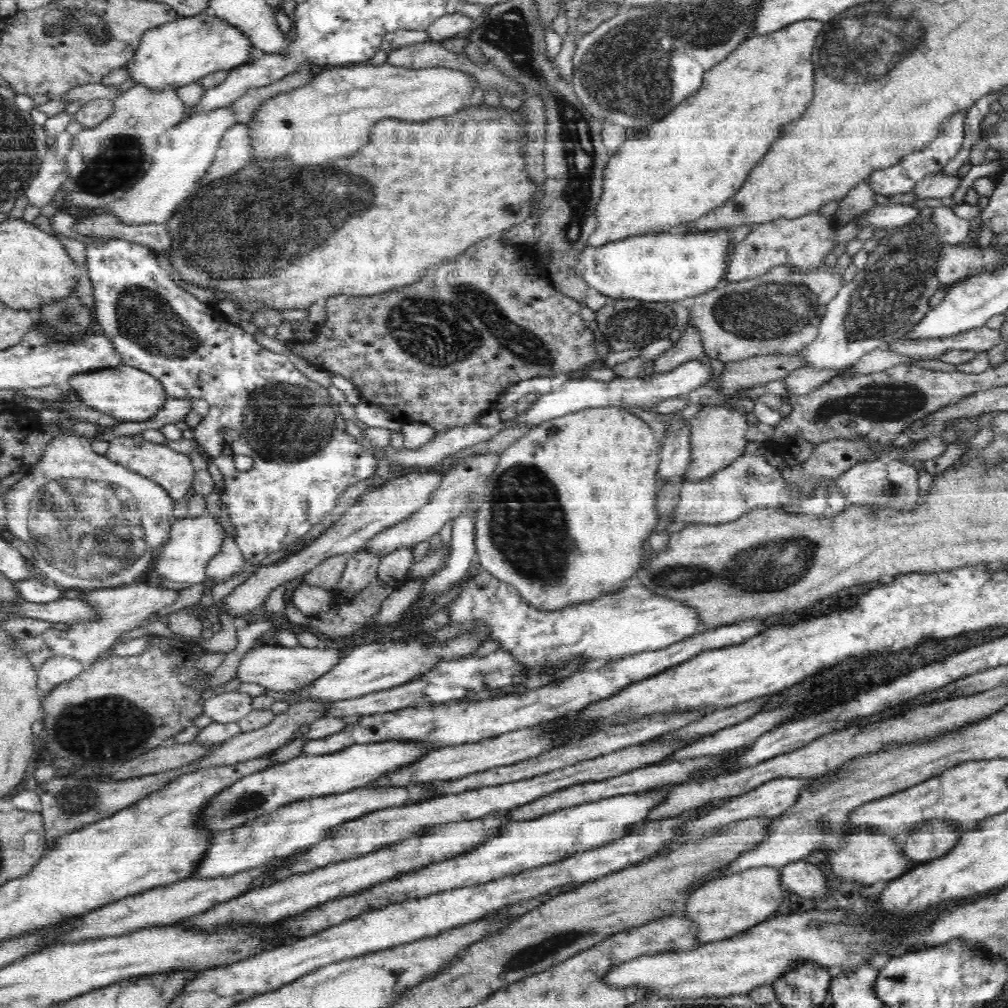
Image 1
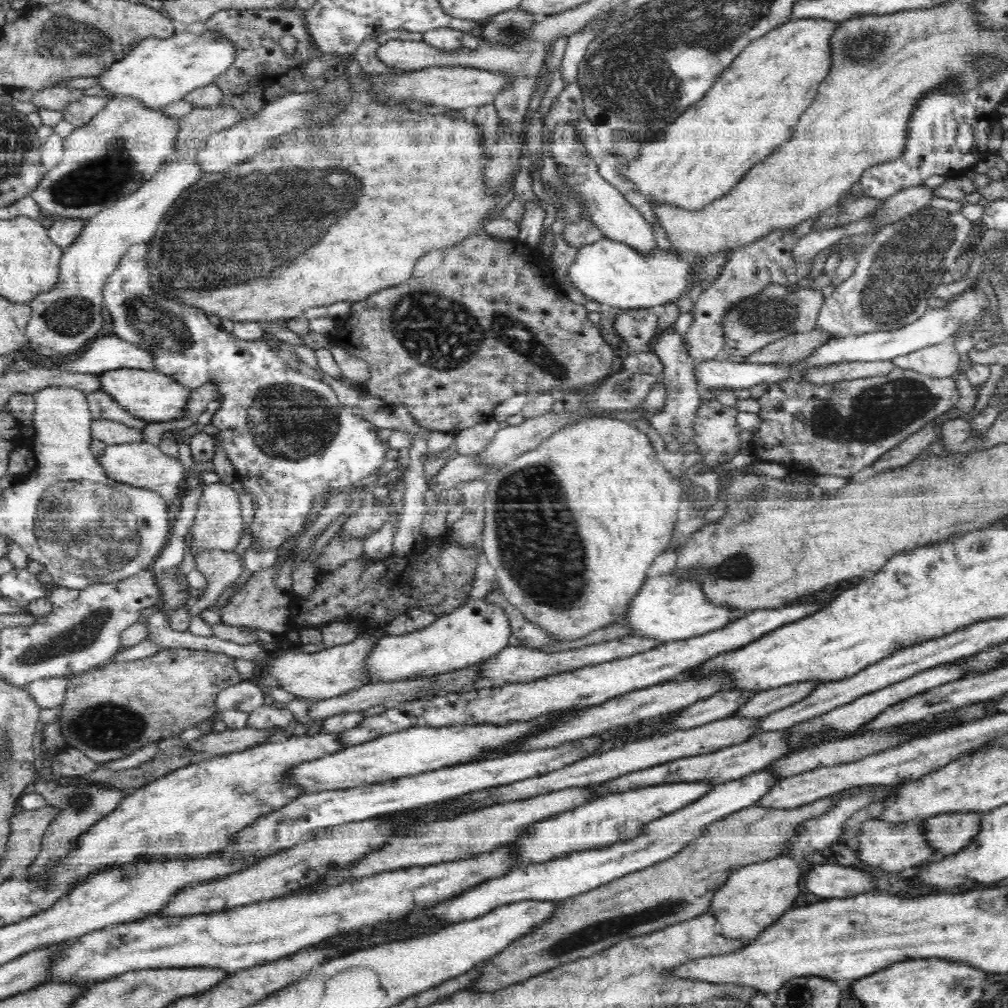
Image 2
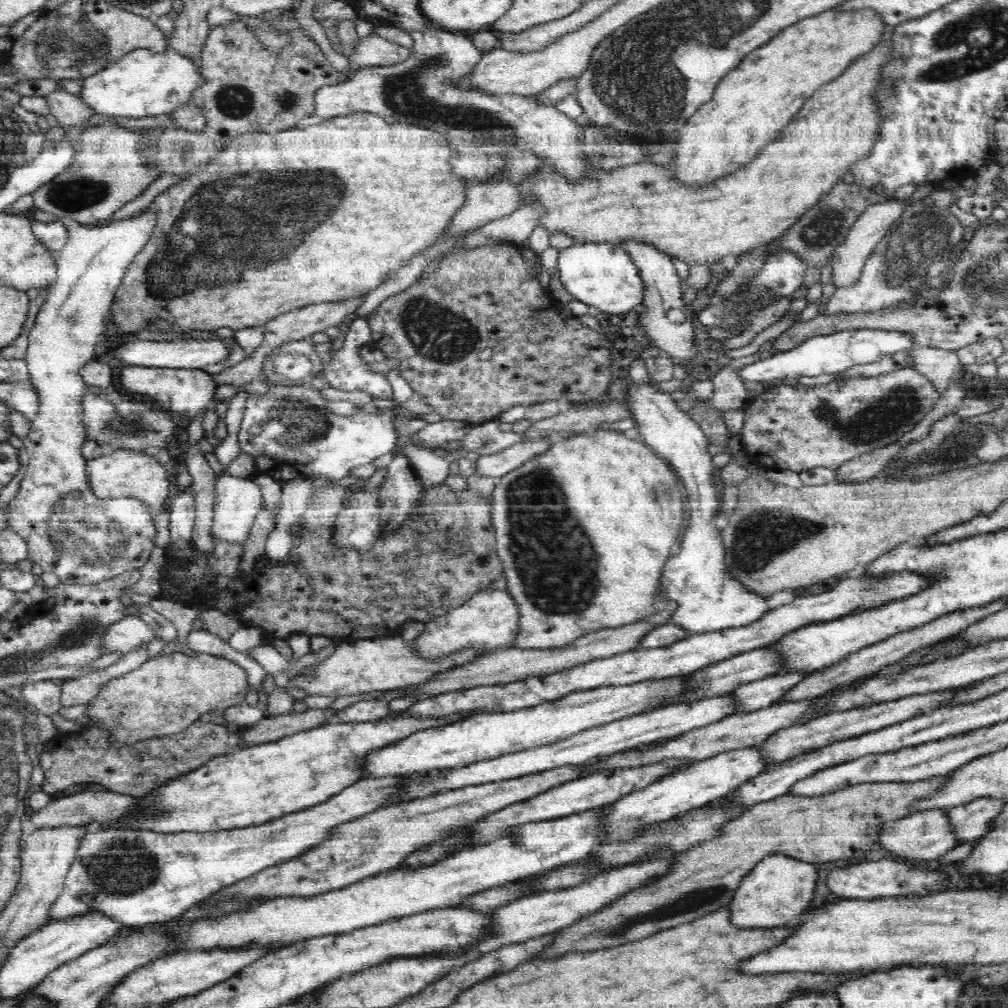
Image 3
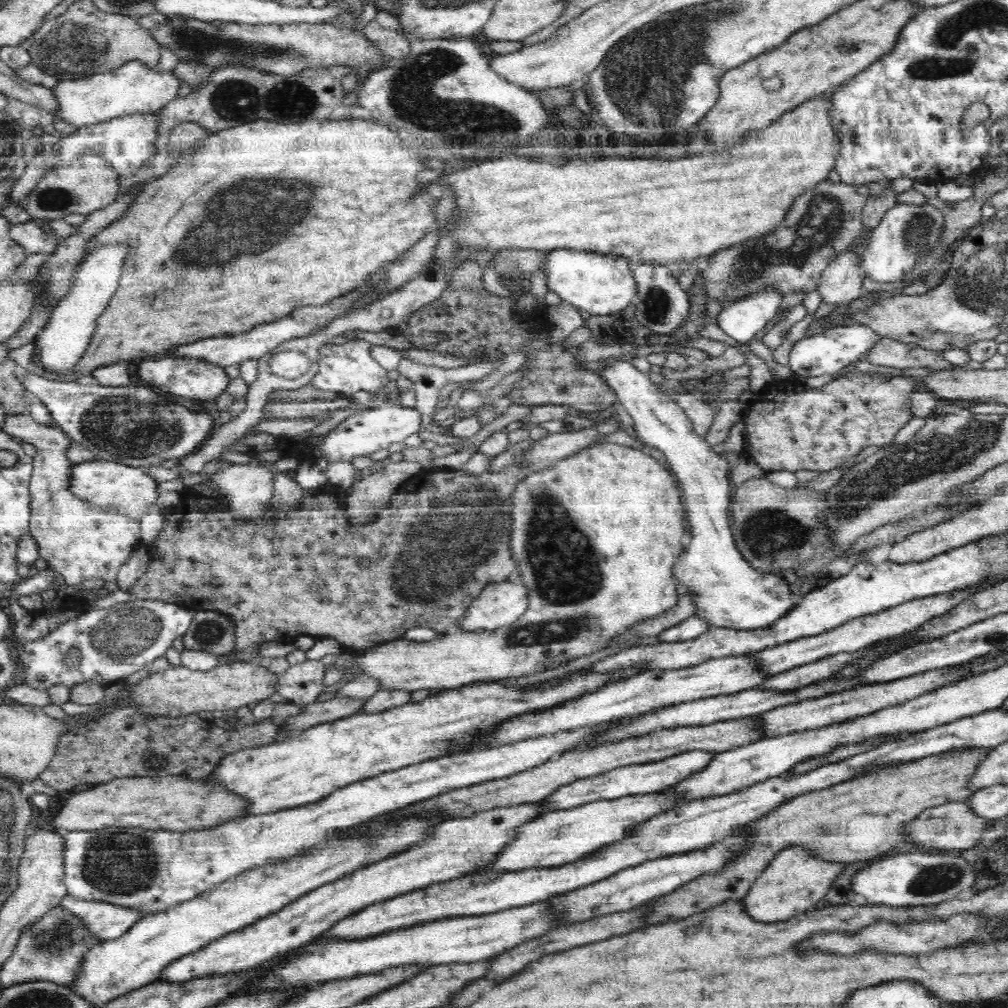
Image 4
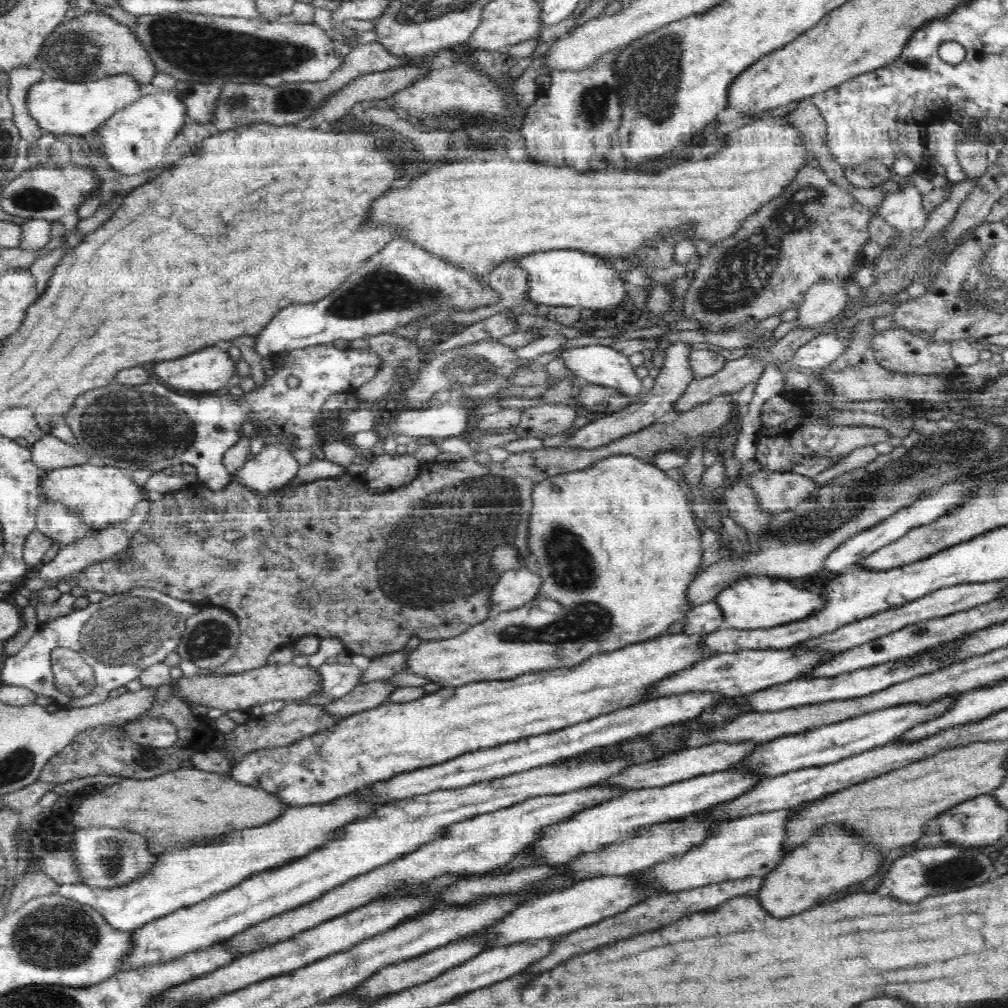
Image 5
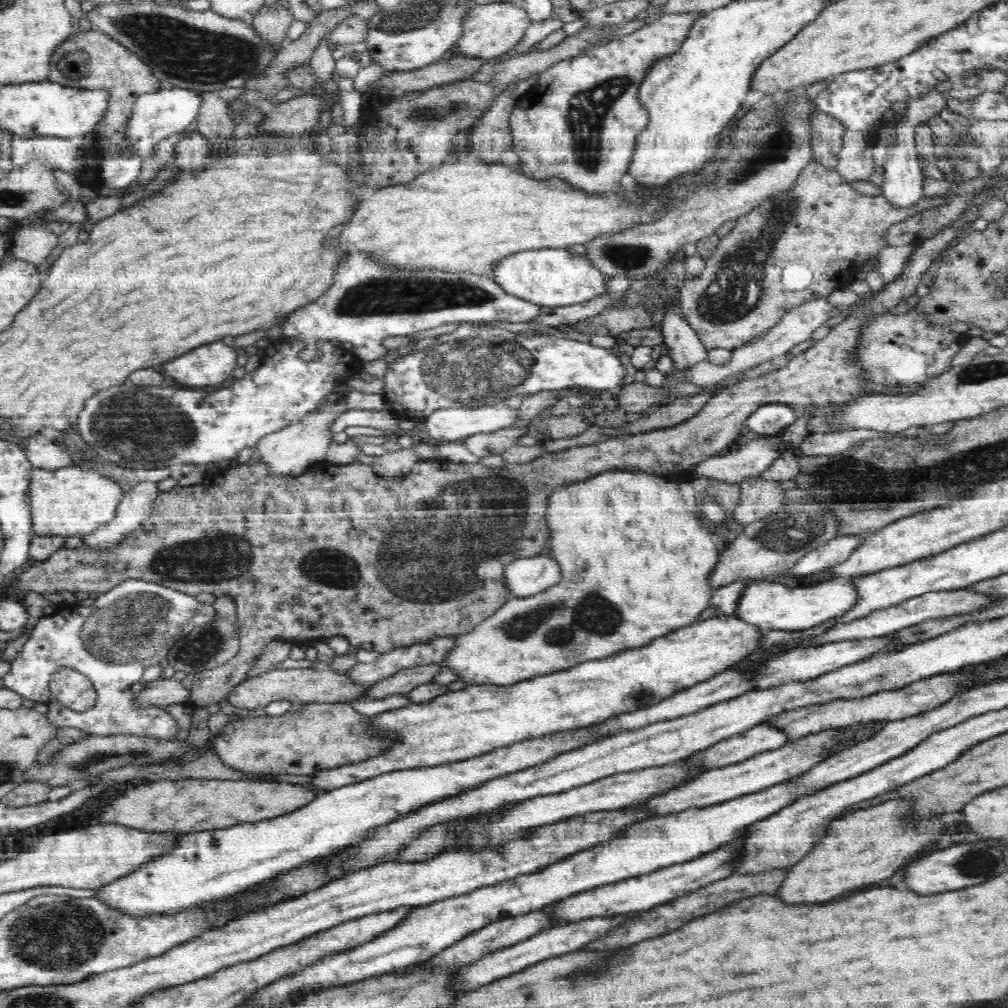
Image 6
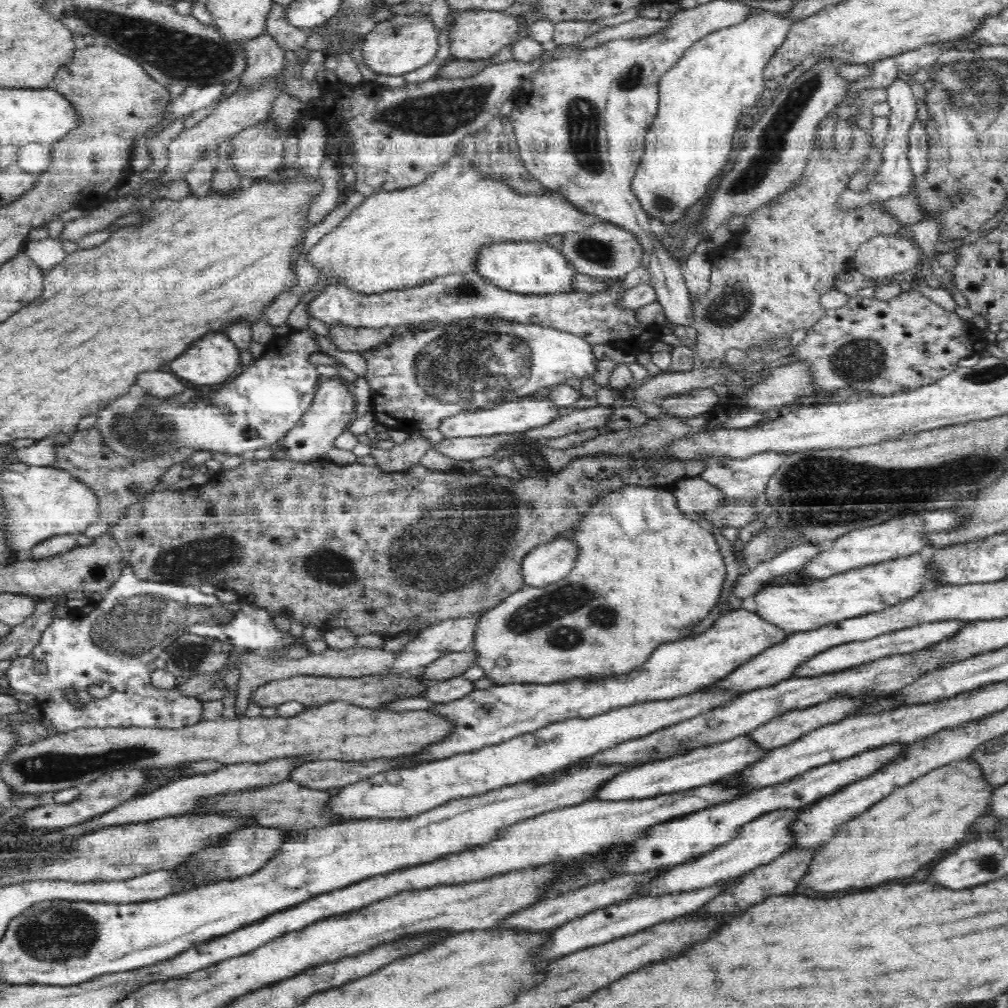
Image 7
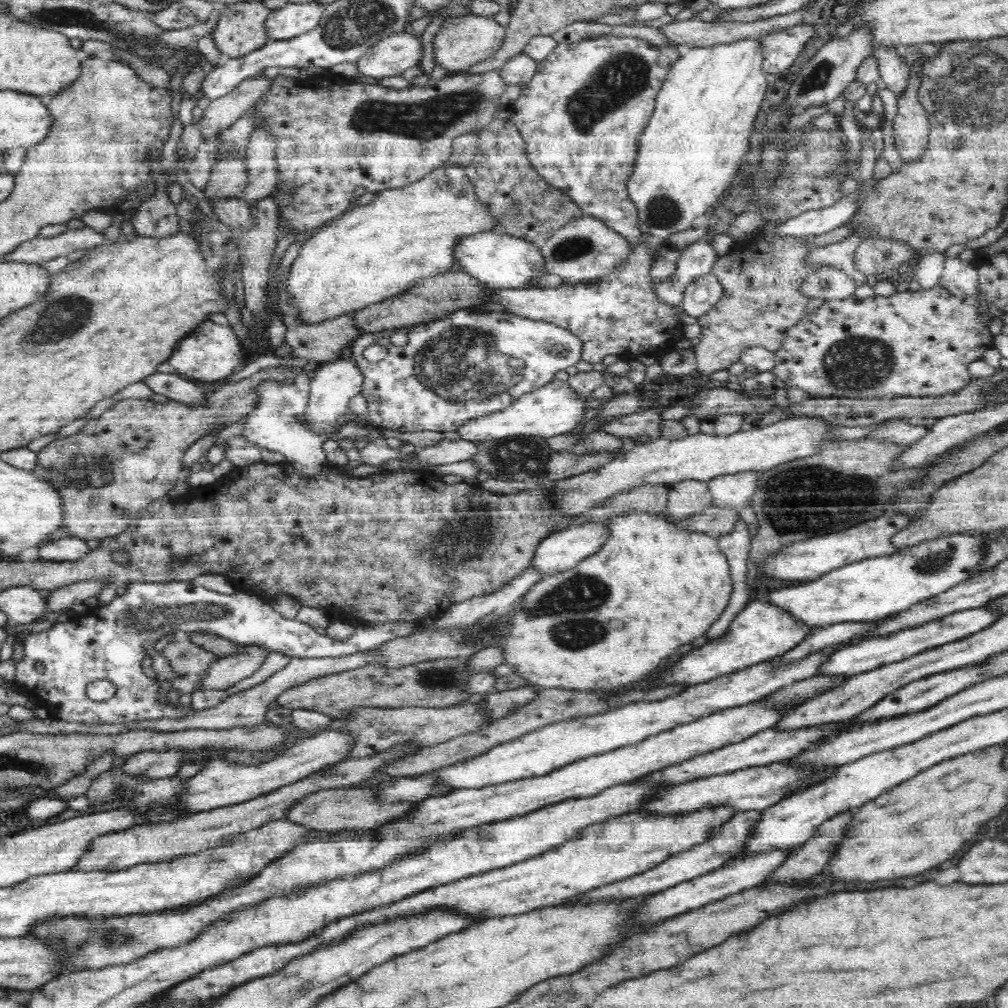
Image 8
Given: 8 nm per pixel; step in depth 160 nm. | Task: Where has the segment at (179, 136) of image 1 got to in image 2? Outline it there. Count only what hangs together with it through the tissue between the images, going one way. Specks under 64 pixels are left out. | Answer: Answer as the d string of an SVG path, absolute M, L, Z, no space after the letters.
M174 152L165 165L159 166L159 170L152 180L136 192L102 209L94 218L86 221L70 244L70 252L66 252L59 262L58 282L54 288L39 294L30 302L31 317L25 332L30 350L42 354L44 358L56 358L88 348L88 344L102 330L104 319L100 310L104 286L120 266L128 248L152 238L182 191L206 173L200 169L197 152L188 152L184 156Z

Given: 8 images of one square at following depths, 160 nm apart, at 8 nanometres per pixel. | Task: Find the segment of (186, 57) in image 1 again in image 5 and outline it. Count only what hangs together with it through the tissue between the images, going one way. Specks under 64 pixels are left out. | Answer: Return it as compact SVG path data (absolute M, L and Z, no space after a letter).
M131 76L104 77L98 81L68 82L60 79L38 81L27 88L25 108L31 120L44 133L58 135L89 136L132 102L142 98L142 88L138 88Z

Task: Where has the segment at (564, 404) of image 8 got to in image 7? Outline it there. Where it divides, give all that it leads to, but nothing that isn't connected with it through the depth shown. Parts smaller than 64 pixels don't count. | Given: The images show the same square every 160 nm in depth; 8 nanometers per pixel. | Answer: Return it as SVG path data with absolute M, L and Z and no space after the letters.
M547 397L542 398L514 398L507 399L503 403L494 404L492 408L486 406L482 409L469 411L461 408L461 411L452 417L446 417L440 424L440 434L445 439L460 437L492 437L496 435L504 435L506 433L524 432L532 430L556 420L558 418L557 404Z

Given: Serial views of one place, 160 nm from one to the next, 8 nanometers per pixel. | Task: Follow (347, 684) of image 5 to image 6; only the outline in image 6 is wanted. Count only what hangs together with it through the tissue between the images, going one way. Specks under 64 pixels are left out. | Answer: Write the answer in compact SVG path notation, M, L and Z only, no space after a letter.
M440 636L432 642L416 643L410 646L402 646L380 655L375 661L369 663L358 662L355 667L348 669L345 675L354 684L368 684L373 685L379 683L380 680L391 677L392 674L399 673L401 670L409 669L415 666L429 665L432 663L439 663L454 646L459 636Z

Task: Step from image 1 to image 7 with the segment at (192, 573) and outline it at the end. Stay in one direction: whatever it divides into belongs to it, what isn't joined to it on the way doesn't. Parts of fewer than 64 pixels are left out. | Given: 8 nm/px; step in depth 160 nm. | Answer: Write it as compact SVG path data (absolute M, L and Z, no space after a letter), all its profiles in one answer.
M336 378L324 380L317 386L314 401L310 409L300 418L298 424L290 429L288 436L280 444L270 446L276 460L293 460L294 462L313 462L326 458L334 440L350 425L356 411L357 400L350 394L348 386Z

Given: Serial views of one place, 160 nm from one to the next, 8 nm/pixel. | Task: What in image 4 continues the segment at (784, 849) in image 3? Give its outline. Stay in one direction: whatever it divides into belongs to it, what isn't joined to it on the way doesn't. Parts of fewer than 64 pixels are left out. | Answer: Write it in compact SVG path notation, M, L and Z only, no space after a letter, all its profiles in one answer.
M964 747L943 753L933 754L916 761L898 763L894 767L884 768L872 774L856 776L849 781L823 788L822 790L807 792L789 798L778 808L766 816L752 820L750 827L756 831L757 836L748 842L748 850L734 860L734 866L726 870L726 874L718 874L718 878L702 878L702 882L694 882L694 886L686 886L686 890L678 890L678 894L665 894L649 900L649 913L645 918L648 926L656 926L666 922L674 922L676 918L686 918L688 915L698 914L714 908L726 900L742 900L754 881L761 877L766 866L781 852L794 846L808 847L814 855L822 859L838 858L838 862L856 862L856 860L870 860L876 856L884 856L890 848L900 842L902 826L915 821L922 812L941 806L947 802L966 801L976 790L970 790L969 778L976 772L980 763L988 757L990 749L983 747Z

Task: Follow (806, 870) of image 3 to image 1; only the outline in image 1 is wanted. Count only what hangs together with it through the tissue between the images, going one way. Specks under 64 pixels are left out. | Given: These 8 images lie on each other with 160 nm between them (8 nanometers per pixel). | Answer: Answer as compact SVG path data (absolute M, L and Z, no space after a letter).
M760 866L750 868L749 870L739 871L737 874L727 875L724 877L718 877L716 880L710 880L708 884L702 884L700 888L692 894L692 898L688 900L688 904L686 904L686 914L682 914L681 916L685 916L688 919L692 919L693 922L697 923L697 926L700 927L700 932L698 932L698 937L700 937L701 942L703 944L709 942L716 942L716 941L728 941L730 937L736 937L737 934L745 933L748 929L752 929L753 926L764 922L764 920L768 920L770 917L774 916L774 910L776 908L780 908L778 904L780 902L784 902L784 892L782 892L782 888L780 888L780 879L782 879L783 872L780 867L774 866Z

